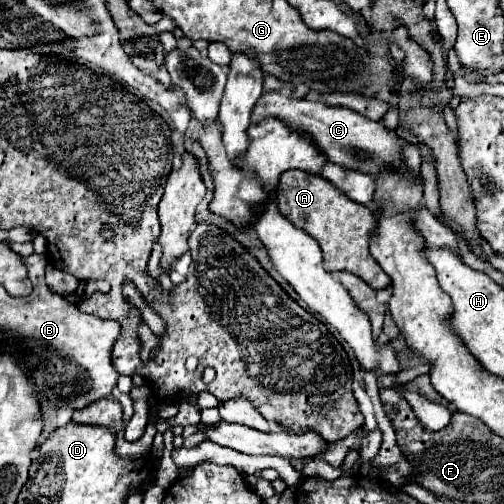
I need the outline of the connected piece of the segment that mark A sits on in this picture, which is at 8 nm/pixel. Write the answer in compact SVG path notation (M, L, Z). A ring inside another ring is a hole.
M299 169L283 173L277 187L277 207L279 213L289 219L297 229L307 231L319 241L323 249L325 269L329 273L339 273L345 269L365 279L373 289L385 289L391 283L387 279L387 273L375 263L369 253L369 231L373 231L377 225L373 211L351 201L325 177L303 173Z

